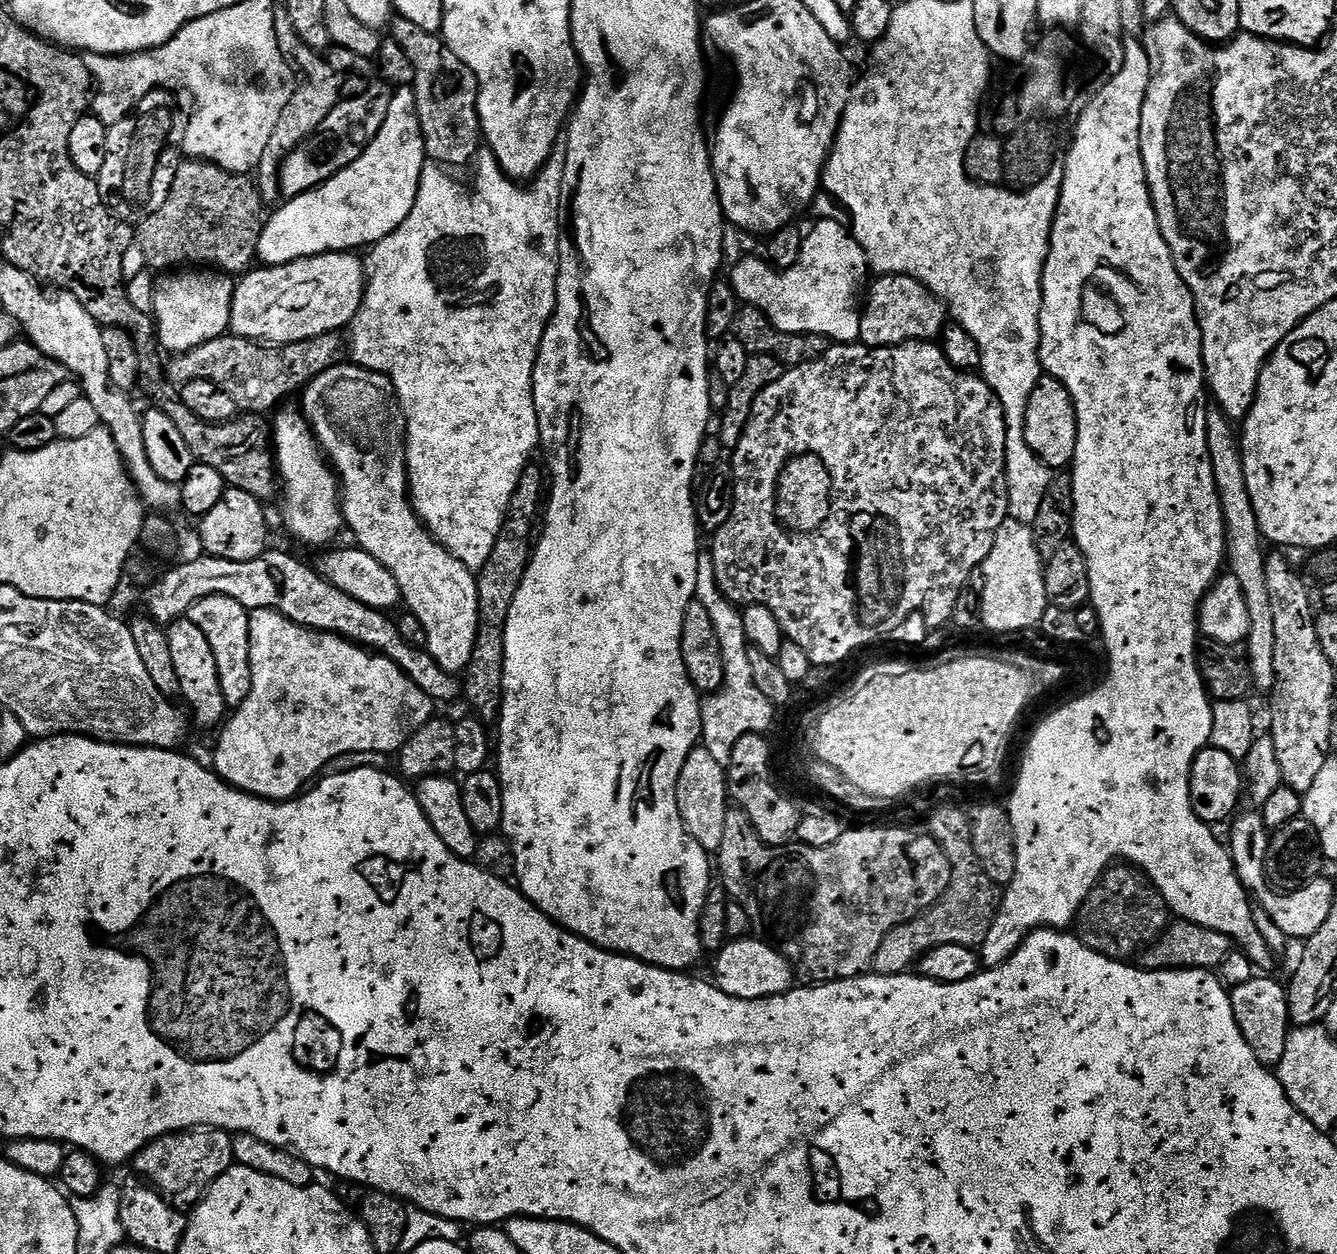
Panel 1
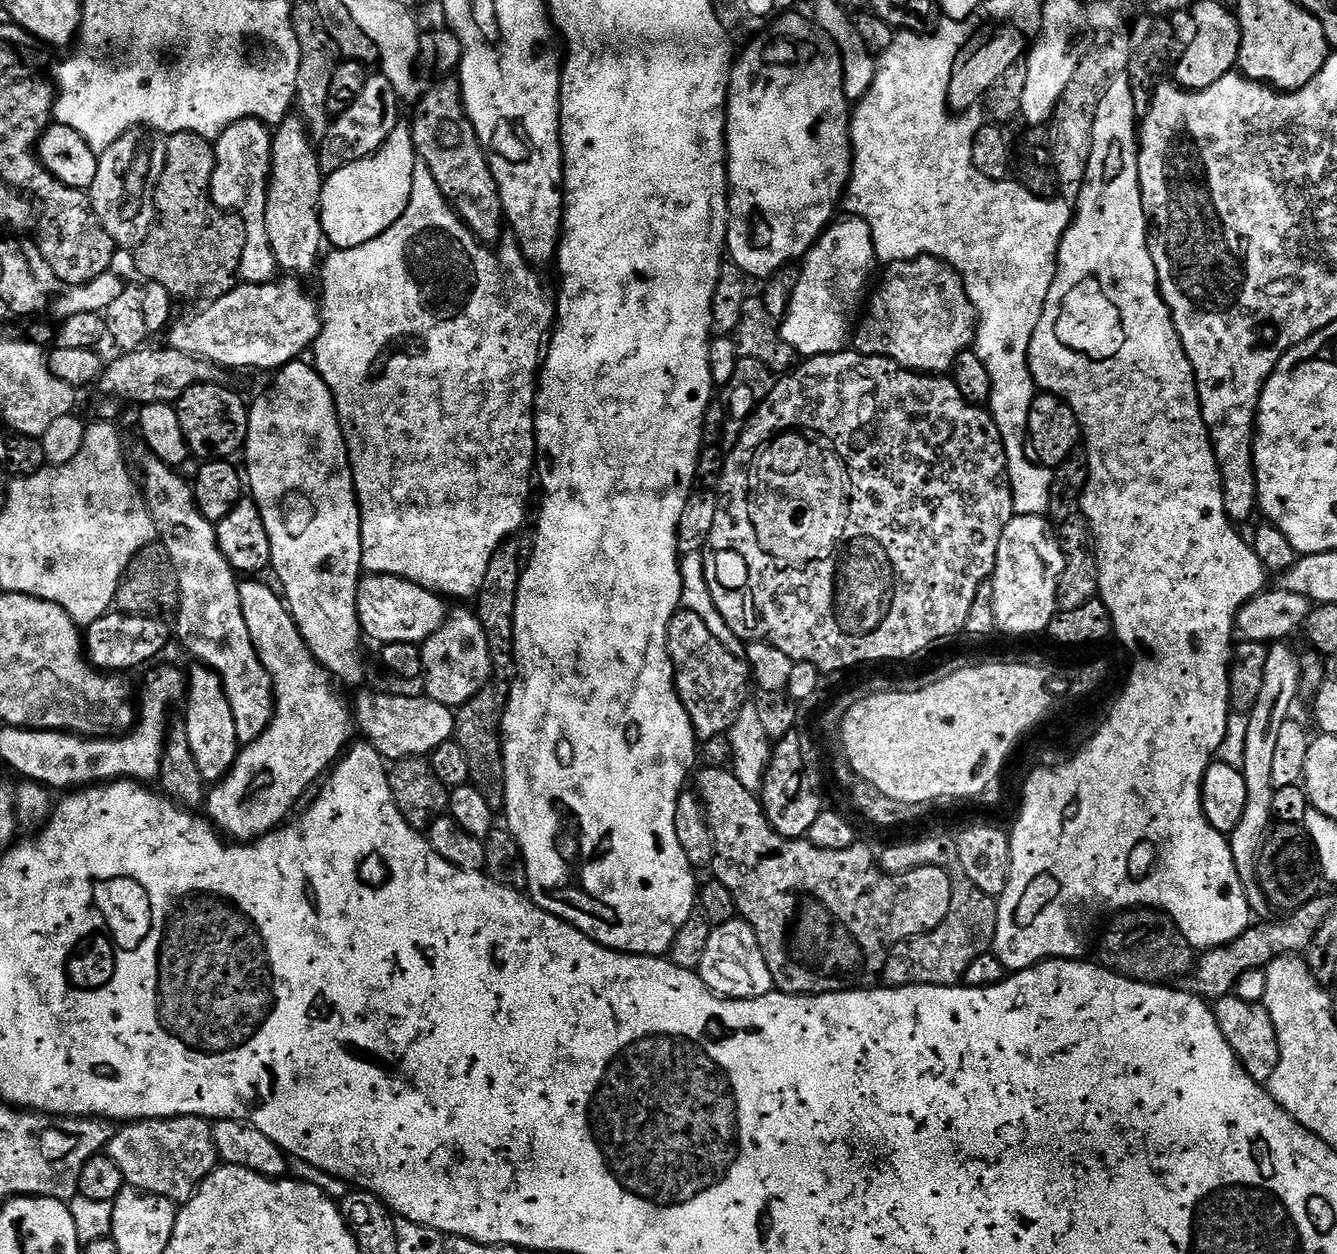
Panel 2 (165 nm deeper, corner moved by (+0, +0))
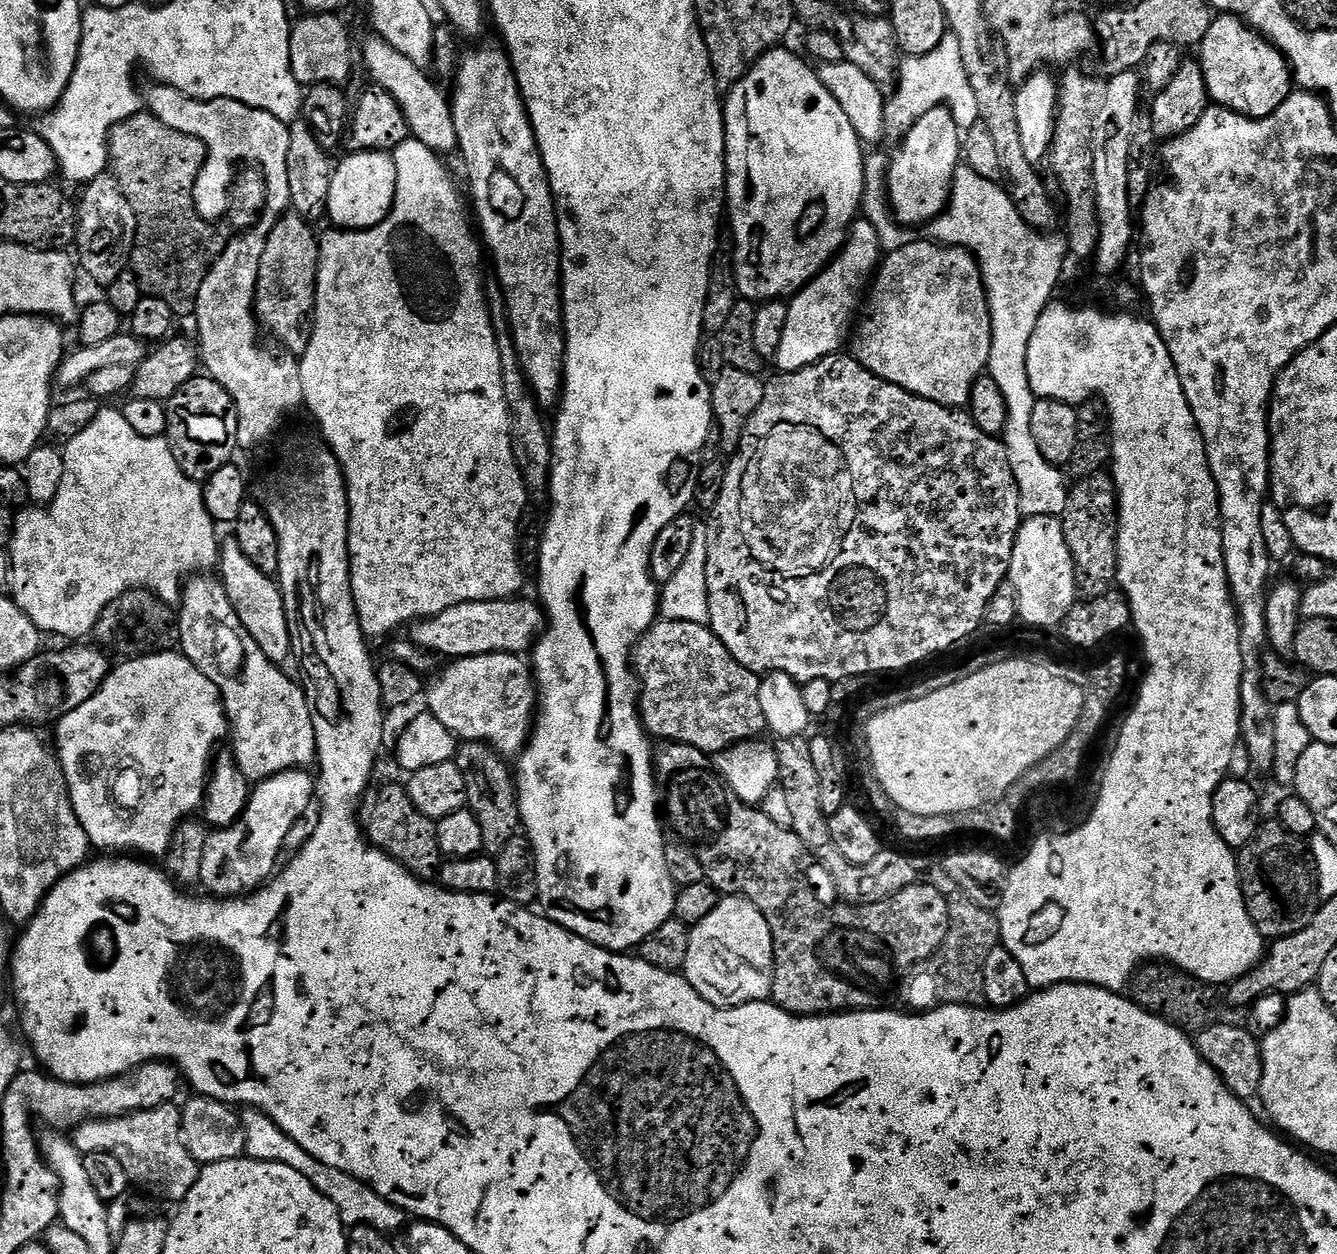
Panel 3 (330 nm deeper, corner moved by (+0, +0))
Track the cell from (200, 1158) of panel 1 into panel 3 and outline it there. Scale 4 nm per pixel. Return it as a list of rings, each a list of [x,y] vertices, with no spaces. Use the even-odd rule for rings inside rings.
[[[175,1103],[163,1104],[154,1110],[142,1110],[129,1116],[109,1120],[88,1120],[71,1133],[70,1139],[81,1154],[114,1154],[126,1169],[129,1185],[141,1188],[160,1200],[179,1202],[194,1190],[201,1165],[186,1150],[182,1138],[181,1109]]]

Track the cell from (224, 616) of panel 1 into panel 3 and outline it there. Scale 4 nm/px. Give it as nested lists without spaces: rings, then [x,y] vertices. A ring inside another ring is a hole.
[[[196,574],[191,577],[183,585],[180,603],[178,605],[178,648],[182,655],[195,666],[202,674],[206,674],[206,678],[210,678],[210,682],[214,682],[214,686],[220,692],[220,701],[224,703],[224,715],[228,717],[230,725],[230,751],[236,758],[236,765],[239,766],[240,772],[248,779],[249,782],[259,782],[261,780],[269,780],[274,774],[279,772],[291,772],[293,770],[304,770],[309,766],[315,765],[316,758],[316,735],[314,734],[314,726],[312,725],[312,706],[310,696],[303,687],[299,688],[290,677],[284,673],[283,667],[272,663],[270,658],[266,658],[266,654],[262,654],[262,646],[258,646],[258,642],[254,642],[254,638],[250,638],[250,634],[246,630],[246,626],[242,626],[242,618],[238,618],[238,614],[234,610],[234,606],[230,602],[230,598],[224,589],[224,583],[212,574]]]

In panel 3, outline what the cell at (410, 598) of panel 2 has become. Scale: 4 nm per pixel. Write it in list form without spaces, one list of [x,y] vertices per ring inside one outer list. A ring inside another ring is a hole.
[[[520,599],[483,600],[459,604],[442,614],[432,616],[429,620],[416,621],[411,625],[410,639],[425,652],[437,657],[448,656],[447,658],[452,660],[495,652],[527,653],[541,635],[546,617],[539,603],[531,604],[528,600]]]

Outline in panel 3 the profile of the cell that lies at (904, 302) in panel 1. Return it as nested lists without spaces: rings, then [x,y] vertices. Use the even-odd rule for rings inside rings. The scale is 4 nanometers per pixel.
[[[923,239],[913,244],[906,242],[881,259],[866,296],[866,307],[855,325],[850,348],[852,344],[855,360],[878,378],[930,402],[960,410],[968,403],[972,383],[985,375],[988,367],[992,345],[988,295],[980,267],[970,253]]]

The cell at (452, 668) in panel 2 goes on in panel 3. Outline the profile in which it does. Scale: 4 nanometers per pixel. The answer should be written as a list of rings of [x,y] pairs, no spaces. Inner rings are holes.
[[[511,652],[452,660],[449,668],[427,689],[427,711],[461,741],[483,740],[505,758],[519,757],[528,747],[538,712],[533,669],[520,660],[523,659]]]

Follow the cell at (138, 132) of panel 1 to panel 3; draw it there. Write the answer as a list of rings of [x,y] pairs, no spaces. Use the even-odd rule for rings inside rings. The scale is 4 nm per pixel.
[[[111,174],[94,178],[83,185],[81,192],[84,193],[81,194],[80,200],[78,196],[78,227],[74,248],[80,251],[80,264],[88,271],[89,278],[100,286],[106,286],[129,267],[132,248],[136,244],[136,215],[130,202],[126,202],[126,194],[122,194],[119,180]]]

